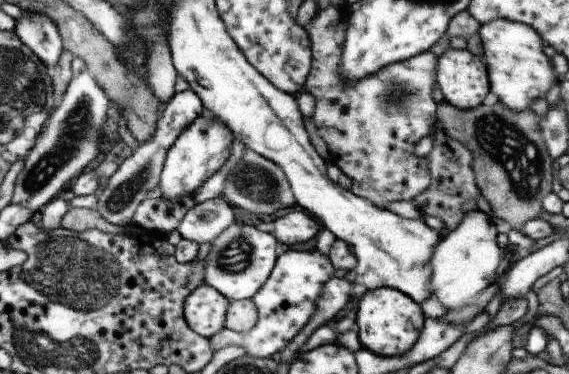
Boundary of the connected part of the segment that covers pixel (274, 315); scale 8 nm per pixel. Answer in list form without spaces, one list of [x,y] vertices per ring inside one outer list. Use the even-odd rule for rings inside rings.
[[[315,249],[313,252],[306,250],[287,250],[282,255],[278,256],[276,264],[268,276],[268,280],[264,286],[256,292],[251,298],[252,302],[257,306],[258,322],[256,326],[248,332],[248,334],[238,334],[224,327],[221,332],[210,338],[210,344],[215,351],[226,346],[240,346],[246,350],[246,354],[254,356],[254,358],[268,358],[274,353],[281,350],[306,326],[306,322],[312,318],[312,314],[316,312],[316,300],[322,294],[322,286],[333,277],[335,268],[330,258]]]

